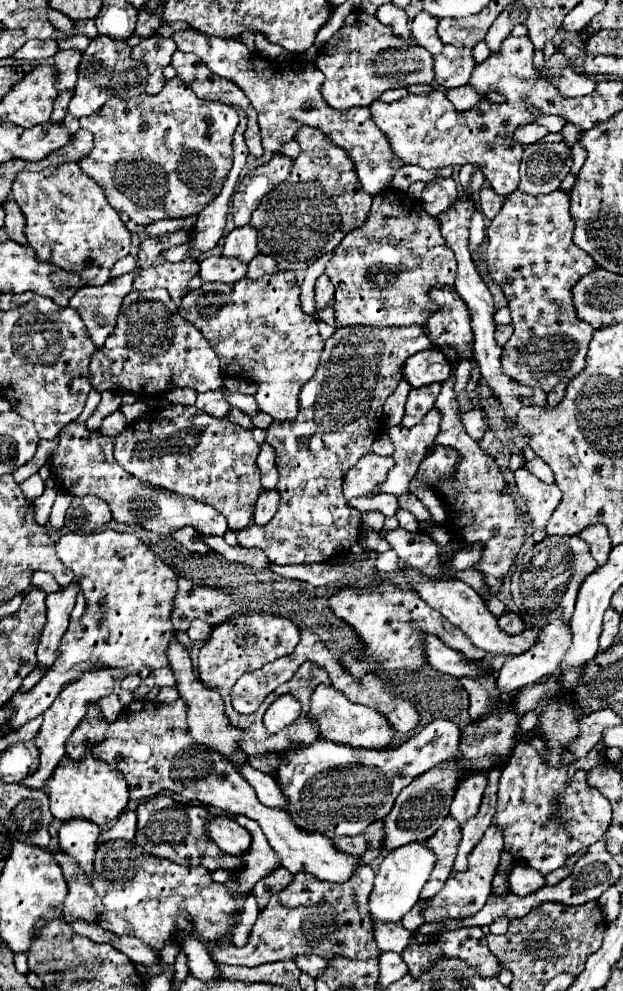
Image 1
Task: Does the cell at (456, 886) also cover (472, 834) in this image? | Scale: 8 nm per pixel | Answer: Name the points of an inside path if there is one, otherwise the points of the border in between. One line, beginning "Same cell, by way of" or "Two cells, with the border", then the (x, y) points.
Two cells, with the border (451, 875), (462, 873), (468, 868), (469, 855), (479, 844), (485, 831), (487, 831), (489, 825), (492, 824), (492, 820), (494, 820)

